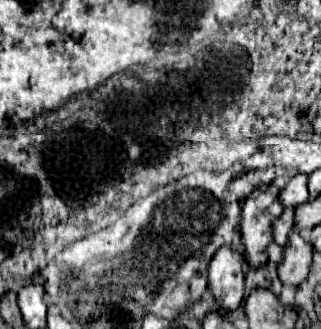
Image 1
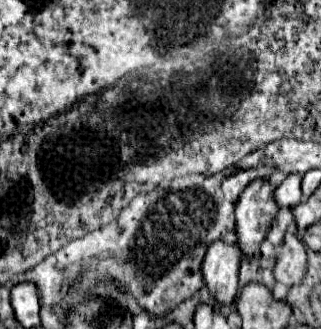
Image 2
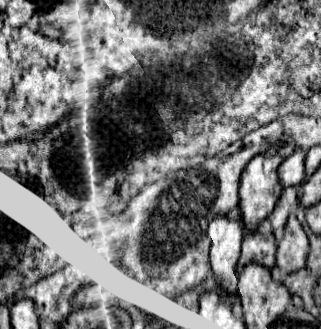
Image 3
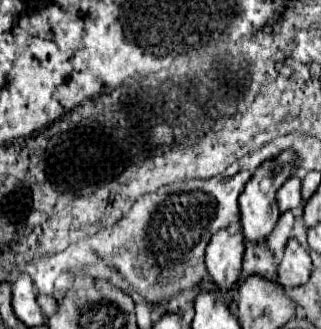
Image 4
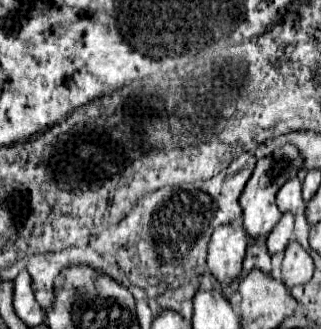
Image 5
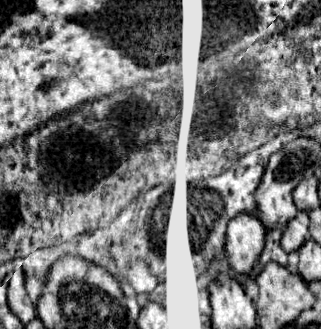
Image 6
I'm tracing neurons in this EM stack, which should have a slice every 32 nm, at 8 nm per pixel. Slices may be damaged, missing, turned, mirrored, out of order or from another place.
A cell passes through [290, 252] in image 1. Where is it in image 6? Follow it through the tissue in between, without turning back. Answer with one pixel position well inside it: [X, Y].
[315, 264]

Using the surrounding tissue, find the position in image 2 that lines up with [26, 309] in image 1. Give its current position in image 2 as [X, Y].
[19, 308]

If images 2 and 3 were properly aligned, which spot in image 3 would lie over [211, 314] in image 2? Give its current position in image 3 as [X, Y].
[215, 309]

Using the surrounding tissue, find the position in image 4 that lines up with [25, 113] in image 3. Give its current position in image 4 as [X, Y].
[17, 111]

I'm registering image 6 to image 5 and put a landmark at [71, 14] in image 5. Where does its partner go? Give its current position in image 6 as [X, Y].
[55, 18]

